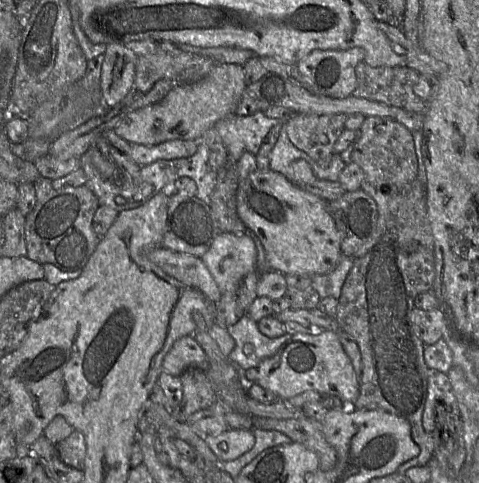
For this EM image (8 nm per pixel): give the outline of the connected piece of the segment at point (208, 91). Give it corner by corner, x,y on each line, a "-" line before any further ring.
218,63
203,79
194,83
176,86
159,102
130,112
113,130
119,137
130,144
150,146
169,140
200,140
204,132
213,127
219,120
235,114
235,110
245,88
246,84
242,65

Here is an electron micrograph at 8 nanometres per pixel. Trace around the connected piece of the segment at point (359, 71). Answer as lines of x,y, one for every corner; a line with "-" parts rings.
364,62
355,68
357,87
352,95
386,105
399,107
409,112
426,112
426,103
413,90
419,73
403,67
371,67

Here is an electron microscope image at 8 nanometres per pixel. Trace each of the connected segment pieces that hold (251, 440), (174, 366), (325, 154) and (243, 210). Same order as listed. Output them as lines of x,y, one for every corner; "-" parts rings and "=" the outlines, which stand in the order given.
228,429
217,436
206,436
204,441
217,457
218,462
225,463
251,450
255,444
255,437
251,430
=
192,335
183,336
174,342
162,362
162,370
172,376
180,377
191,367
204,366
207,356
=
296,114
284,125
290,142
320,166
331,160
333,146
345,129
347,114
=
257,169
242,180
236,200
239,218
260,239
272,271
314,276
327,274
338,265
342,235
325,200
296,187
284,175
270,169

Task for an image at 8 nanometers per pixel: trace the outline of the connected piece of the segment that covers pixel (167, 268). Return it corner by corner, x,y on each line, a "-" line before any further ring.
164,247
150,249
147,257
166,274
199,290
210,301
220,301
222,293
201,258

